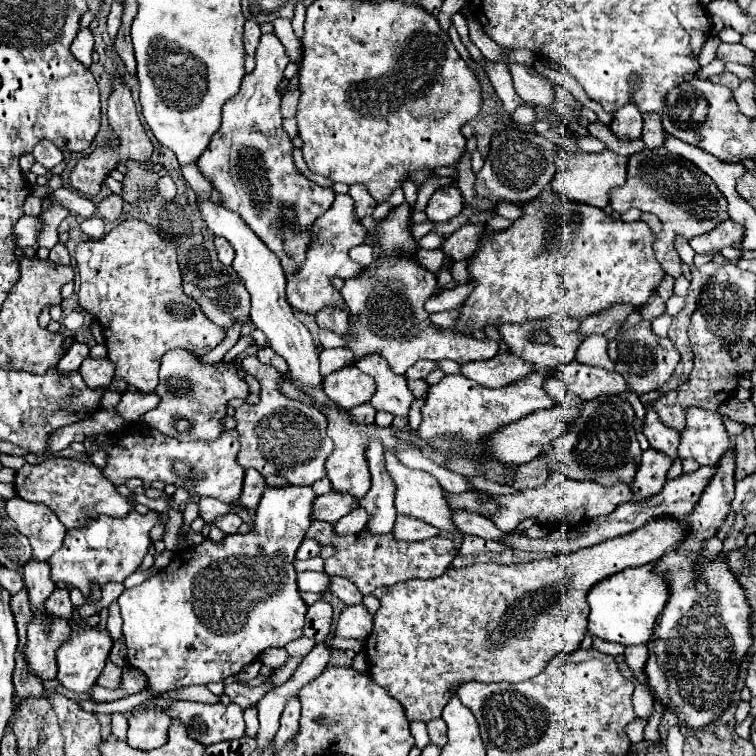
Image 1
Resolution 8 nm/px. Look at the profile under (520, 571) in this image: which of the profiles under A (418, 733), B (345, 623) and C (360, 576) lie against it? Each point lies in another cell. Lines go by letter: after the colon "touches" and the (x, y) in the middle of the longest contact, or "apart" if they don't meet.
A: touches (418, 721)
B: touches (371, 629)
C: touches (420, 578)

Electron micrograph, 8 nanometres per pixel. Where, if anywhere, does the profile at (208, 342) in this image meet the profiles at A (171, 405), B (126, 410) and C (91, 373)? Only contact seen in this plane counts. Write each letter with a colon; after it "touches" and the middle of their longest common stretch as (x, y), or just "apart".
A: touches (165, 353)
B: touches (145, 391)
C: touches (113, 362)

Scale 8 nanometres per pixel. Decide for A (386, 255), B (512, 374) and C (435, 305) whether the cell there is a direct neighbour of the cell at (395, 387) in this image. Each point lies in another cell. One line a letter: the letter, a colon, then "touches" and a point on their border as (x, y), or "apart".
A: touches (384, 359)
B: apart
C: apart

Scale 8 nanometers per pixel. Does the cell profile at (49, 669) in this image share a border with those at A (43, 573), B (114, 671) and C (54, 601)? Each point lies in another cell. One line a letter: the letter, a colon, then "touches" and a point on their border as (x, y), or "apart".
A: touches (41, 614)
B: apart
C: touches (60, 617)

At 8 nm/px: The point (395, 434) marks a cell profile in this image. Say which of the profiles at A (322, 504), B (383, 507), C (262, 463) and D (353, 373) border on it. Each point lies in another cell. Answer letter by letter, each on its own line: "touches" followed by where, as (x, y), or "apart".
A: touches (347, 492)
B: touches (368, 464)
C: touches (315, 408)
D: touches (342, 406)

